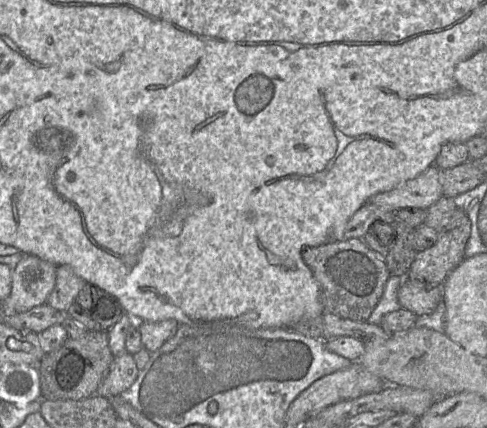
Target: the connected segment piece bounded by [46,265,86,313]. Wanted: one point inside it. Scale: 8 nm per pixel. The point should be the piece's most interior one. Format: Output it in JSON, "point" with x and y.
{"point":[67,286]}

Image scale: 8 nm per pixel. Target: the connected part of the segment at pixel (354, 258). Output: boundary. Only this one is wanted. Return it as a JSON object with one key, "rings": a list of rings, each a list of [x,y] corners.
{"rings":[[[363,239],[327,241],[305,248],[302,258],[318,283],[324,311],[341,318],[367,322],[383,295],[390,272],[383,259]]]}

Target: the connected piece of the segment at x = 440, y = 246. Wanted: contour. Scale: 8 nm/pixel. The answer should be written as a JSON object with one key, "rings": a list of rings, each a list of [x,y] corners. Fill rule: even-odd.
{"rings":[[[457,207],[436,230],[436,243],[417,254],[408,277],[426,285],[442,286],[449,274],[465,259],[471,221],[465,211]]]}

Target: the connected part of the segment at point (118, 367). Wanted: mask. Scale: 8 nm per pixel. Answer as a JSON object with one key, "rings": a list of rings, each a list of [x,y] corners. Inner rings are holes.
{"rings":[[[126,351],[113,358],[110,368],[100,382],[97,394],[113,397],[127,390],[138,377],[139,370],[133,356]]]}

